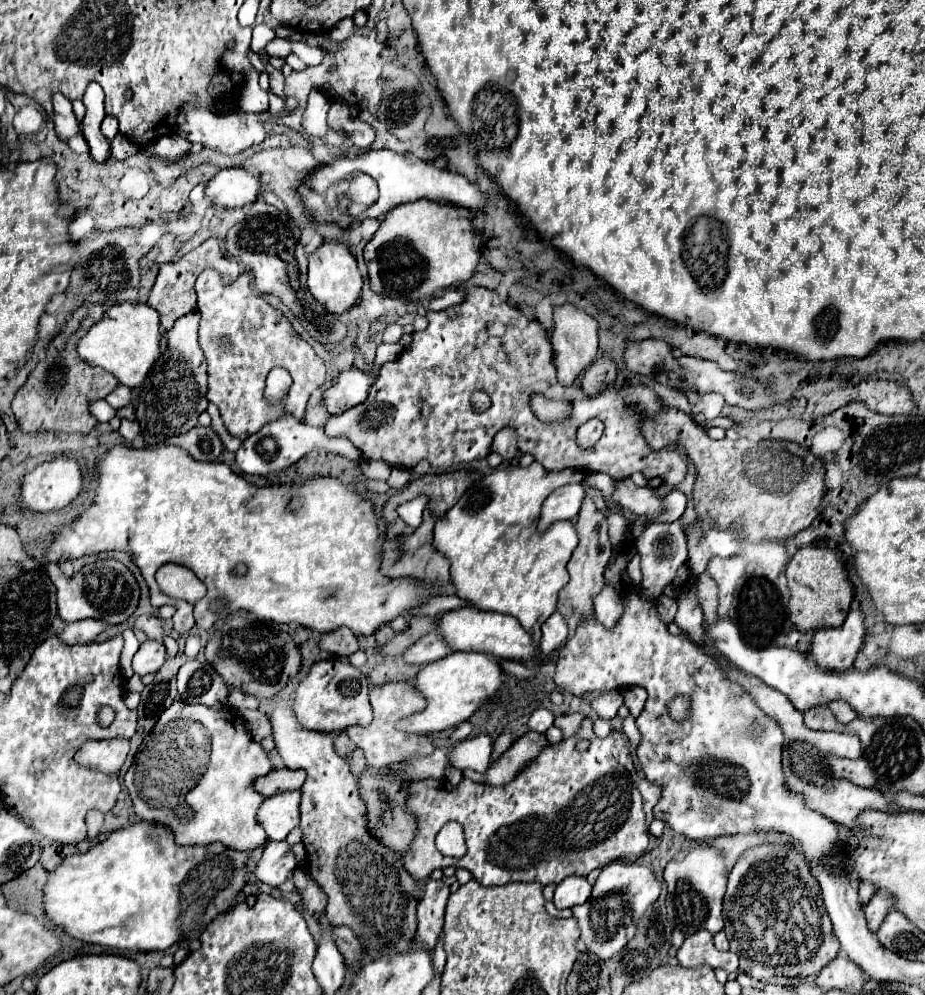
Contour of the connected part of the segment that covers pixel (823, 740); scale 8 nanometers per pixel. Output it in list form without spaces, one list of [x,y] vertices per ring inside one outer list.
[[[723,664],[725,674],[741,684],[759,704],[759,708],[771,716],[783,730],[785,734],[785,744],[783,744],[783,772],[785,772],[785,782],[793,792],[801,792],[807,800],[807,804],[813,810],[819,810],[821,814],[825,814],[827,818],[831,818],[835,824],[841,824],[845,828],[849,828],[853,834],[859,834],[859,814],[865,810],[883,810],[883,812],[895,812],[891,808],[891,804],[885,800],[883,792],[875,790],[875,788],[861,788],[845,778],[835,778],[831,776],[829,770],[829,762],[827,756],[835,756],[835,758],[859,758],[861,756],[861,742],[855,734],[847,734],[847,732],[817,732],[817,730],[809,730],[803,724],[803,712],[795,710],[793,704],[787,700],[787,696],[783,696],[781,692],[775,692],[773,688],[767,688],[765,684],[759,684],[759,680],[755,680],[753,676],[747,676],[741,670],[733,670],[727,664]]]

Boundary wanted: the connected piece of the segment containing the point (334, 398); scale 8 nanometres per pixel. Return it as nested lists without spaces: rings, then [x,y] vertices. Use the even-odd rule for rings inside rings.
[[[349,368],[339,374],[337,382],[325,390],[325,406],[331,414],[341,414],[367,398],[367,392],[373,384],[371,374],[361,372],[359,368]]]

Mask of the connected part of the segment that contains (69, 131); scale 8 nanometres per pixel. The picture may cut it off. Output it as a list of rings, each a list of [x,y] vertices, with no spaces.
[[[55,92],[53,96],[53,122],[55,122],[55,132],[61,140],[69,140],[79,132],[79,122],[73,114],[71,102],[59,92]]]

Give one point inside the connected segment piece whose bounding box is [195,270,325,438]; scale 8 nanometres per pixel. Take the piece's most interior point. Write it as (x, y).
(261, 337)

